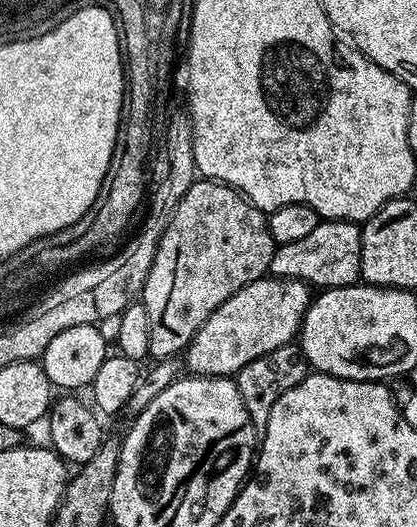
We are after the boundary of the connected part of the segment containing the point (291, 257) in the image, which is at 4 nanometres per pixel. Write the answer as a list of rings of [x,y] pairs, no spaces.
[[[319,220],[316,228],[297,243],[284,243],[275,248],[268,273],[271,278],[302,281],[319,290],[353,285],[360,277],[361,228],[352,221]]]

